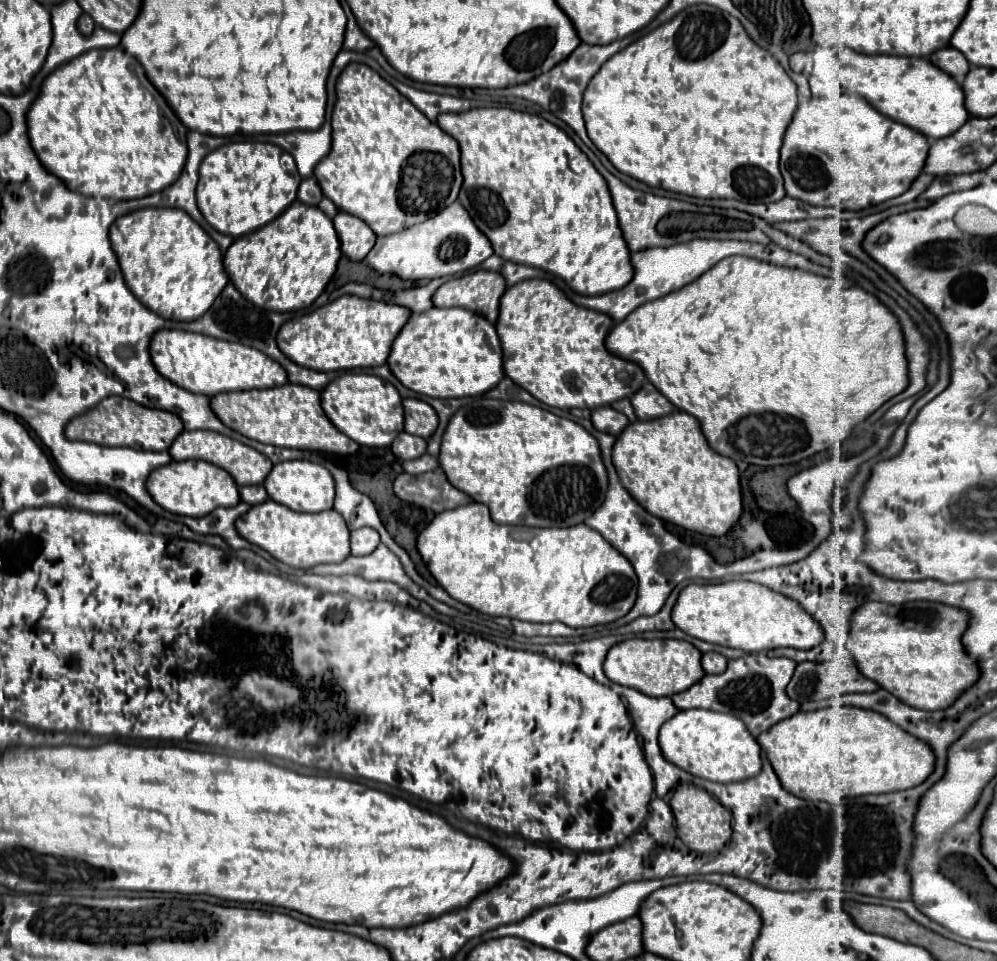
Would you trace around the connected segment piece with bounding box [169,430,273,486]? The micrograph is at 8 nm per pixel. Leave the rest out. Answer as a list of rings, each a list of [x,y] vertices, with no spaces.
[[[195,430],[195,432],[181,432],[175,442],[169,448],[169,454],[173,460],[205,460],[211,462],[219,468],[223,468],[225,472],[229,472],[233,476],[233,480],[237,482],[237,486],[247,486],[247,484],[261,484],[267,478],[267,472],[271,472],[273,464],[267,456],[263,456],[261,452],[233,440],[227,438],[223,434],[215,434],[215,432],[207,432],[207,430]]]

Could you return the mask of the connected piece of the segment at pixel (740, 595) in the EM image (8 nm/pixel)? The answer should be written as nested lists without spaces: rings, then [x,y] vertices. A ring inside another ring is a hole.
[[[745,580],[685,586],[673,606],[671,620],[679,630],[693,638],[727,648],[739,648],[751,654],[781,646],[809,650],[819,646],[825,638],[821,626],[811,620],[811,616],[807,616],[807,612],[803,612],[803,608],[799,608],[793,600],[771,592],[761,584]]]

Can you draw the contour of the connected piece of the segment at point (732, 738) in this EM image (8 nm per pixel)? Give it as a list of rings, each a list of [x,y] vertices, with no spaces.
[[[681,710],[667,720],[659,730],[659,746],[667,762],[683,768],[685,772],[711,782],[739,782],[761,772],[761,746],[747,732],[745,724],[731,714],[719,714],[711,710]]]

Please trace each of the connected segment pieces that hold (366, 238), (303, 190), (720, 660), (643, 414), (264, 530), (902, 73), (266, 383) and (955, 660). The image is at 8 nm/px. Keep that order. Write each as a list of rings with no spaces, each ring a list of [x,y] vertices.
[[[339,212],[333,218],[333,226],[337,230],[343,254],[347,254],[351,260],[363,260],[363,256],[367,256],[375,244],[375,234],[357,216]]]
[[[305,178],[301,184],[299,184],[299,192],[297,192],[297,200],[303,202],[303,204],[309,204],[309,206],[317,206],[323,198],[323,192],[317,184],[315,178]]]
[[[707,652],[701,658],[701,666],[703,666],[705,674],[721,674],[727,668],[727,658],[717,652]]]
[[[645,382],[633,396],[631,396],[631,406],[635,410],[637,420],[649,420],[649,418],[659,418],[675,412],[673,404],[657,392],[649,382]]]
[[[265,500],[263,504],[251,506],[249,512],[235,520],[235,528],[241,538],[263,548],[279,562],[291,568],[311,568],[317,564],[339,562],[349,556],[349,530],[343,516],[335,510],[325,510],[319,514],[299,514]]]
[[[843,50],[841,62],[845,66],[841,86],[857,96],[863,96],[871,106],[879,108],[885,116],[915,128],[929,140],[951,136],[957,132],[969,118],[965,108],[965,96],[961,86],[947,76],[947,72],[939,72],[925,58],[905,58],[905,56],[867,56],[851,50]]]
[[[159,330],[151,338],[149,354],[155,364],[155,370],[163,378],[195,394],[213,396],[213,394],[231,392],[231,390],[275,388],[287,382],[287,374],[283,372],[283,368],[263,352],[245,344],[225,342],[211,336],[195,334],[195,332]]]
[[[865,602],[849,618],[847,650],[863,676],[897,696],[903,704],[917,710],[943,710],[979,678],[975,660],[967,656],[961,644],[961,636],[967,630],[967,620],[967,612],[937,602],[907,602],[899,606]]]

